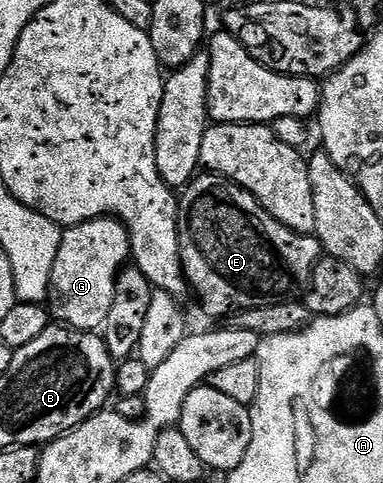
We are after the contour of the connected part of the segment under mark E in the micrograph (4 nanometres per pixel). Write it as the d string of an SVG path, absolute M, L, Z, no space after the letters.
M199 173L195 178L182 188L181 198L179 199L179 252L183 258L183 272L187 278L187 286L199 298L199 303L211 315L227 315L248 311L254 307L261 305L277 305L285 301L293 301L294 299L302 300L307 287L311 283L313 277L313 269L317 265L317 261L324 254L323 247L315 238L314 234L302 235L293 229L289 229L285 225L281 225L281 221L277 221L264 207L256 201L251 194L245 189L241 189L232 179L227 179L224 175L214 173Z

